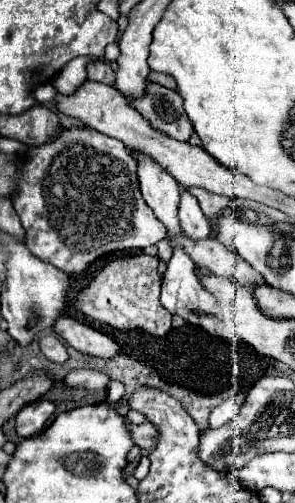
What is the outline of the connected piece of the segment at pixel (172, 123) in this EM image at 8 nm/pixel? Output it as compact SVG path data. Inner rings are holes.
M147 83L147 95L131 105L151 123L153 129L171 139L189 141L195 131L183 109L183 99L171 89Z

